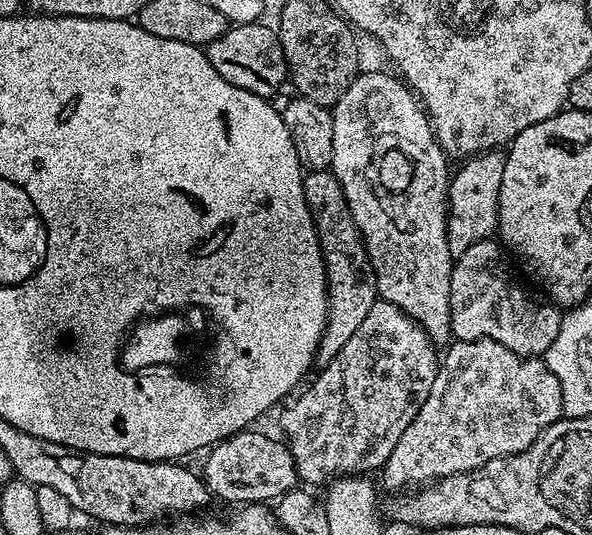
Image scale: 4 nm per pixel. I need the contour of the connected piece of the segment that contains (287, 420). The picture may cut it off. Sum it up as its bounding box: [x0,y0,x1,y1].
[279,298,439,486]

